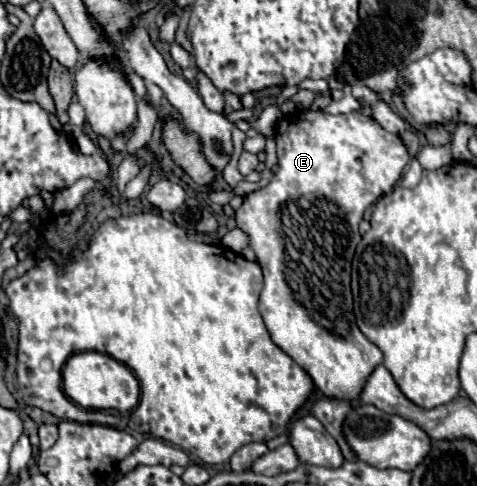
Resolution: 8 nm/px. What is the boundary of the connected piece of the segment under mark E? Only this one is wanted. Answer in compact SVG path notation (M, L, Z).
M306 110L306 112L300 112L292 118L282 118L280 124L278 124L278 130L276 130L276 146L278 146L278 172L276 172L274 180L266 188L258 190L258 192L252 192L252 194L246 194L242 206L234 212L236 214L236 224L250 236L250 244L252 244L252 250L256 252L256 260L260 262L260 266L264 270L264 288L260 292L258 310L262 314L262 320L264 320L274 344L280 350L284 350L296 364L300 364L312 376L316 388L324 396L334 396L334 398L340 398L340 400L346 400L346 402L358 402L368 376L374 372L374 368L378 364L382 364L382 358L384 358L380 348L374 346L366 336L360 334L360 328L356 326L356 316L354 316L354 310L352 310L350 270L352 270L354 250L360 242L358 224L364 218L364 212L370 204L374 204L382 194L392 192L394 184L402 176L404 166L410 162L410 154L408 154L408 150L406 150L406 146L404 146L404 142L400 140L398 134L388 136L388 132L374 118L364 116L362 112L356 112L356 110L350 112L350 114L338 114L338 116L332 116L332 114L326 114L326 112Z

